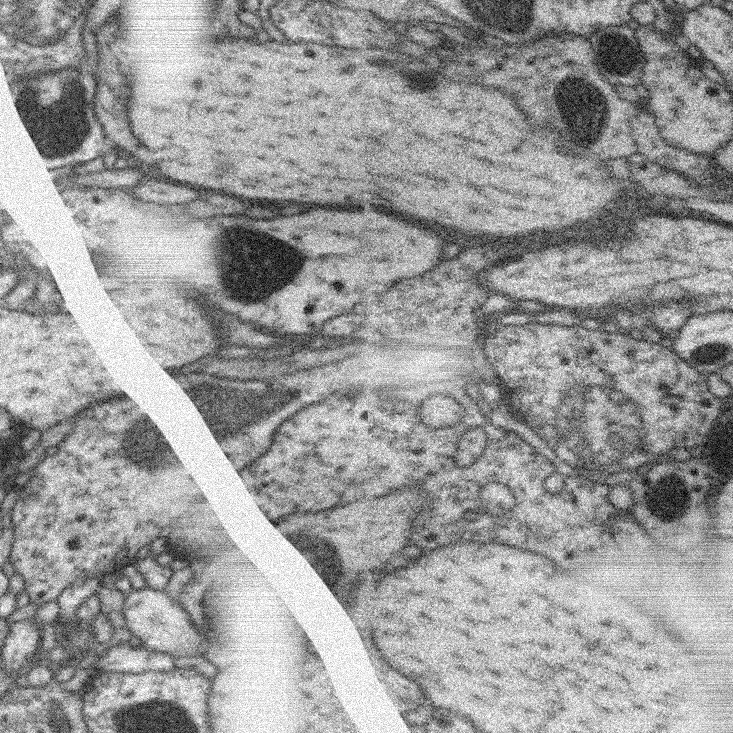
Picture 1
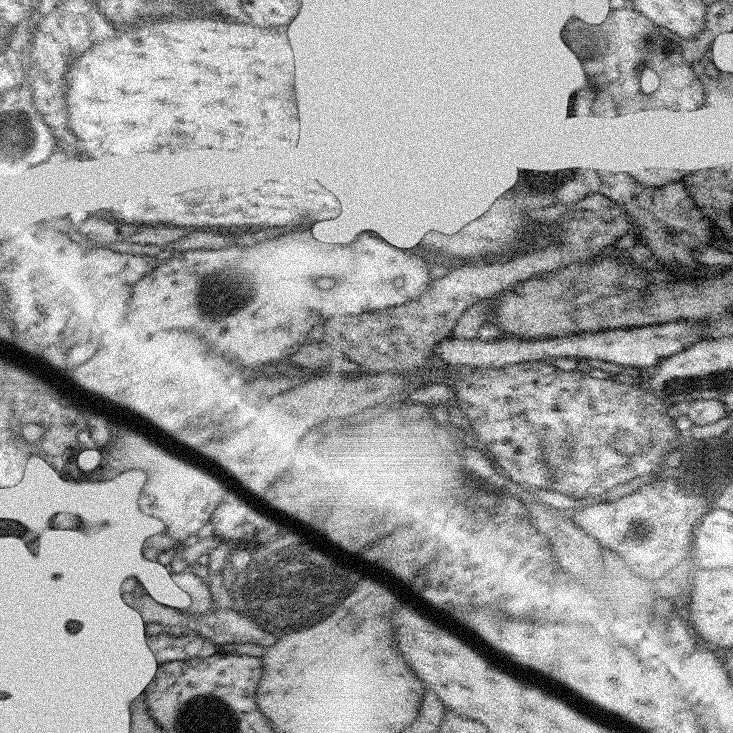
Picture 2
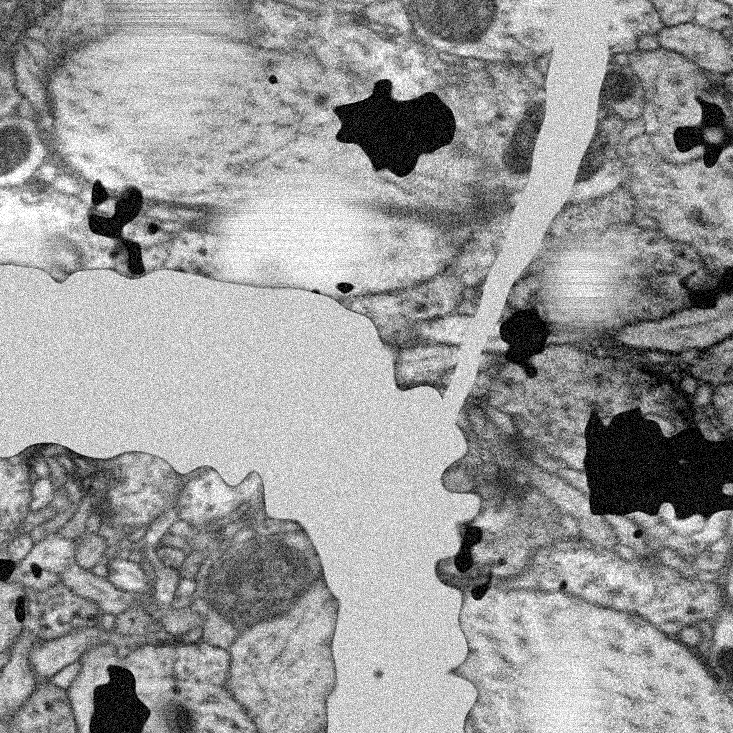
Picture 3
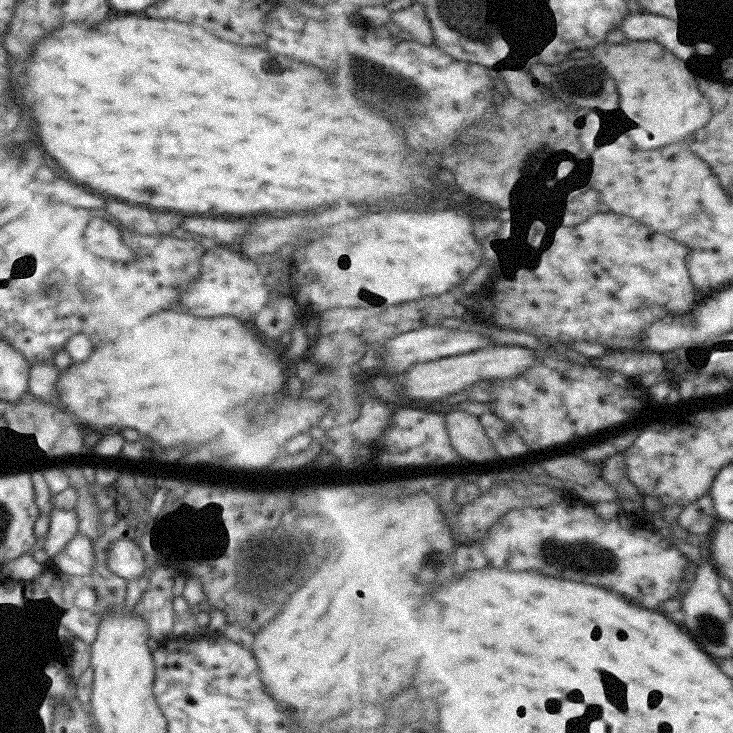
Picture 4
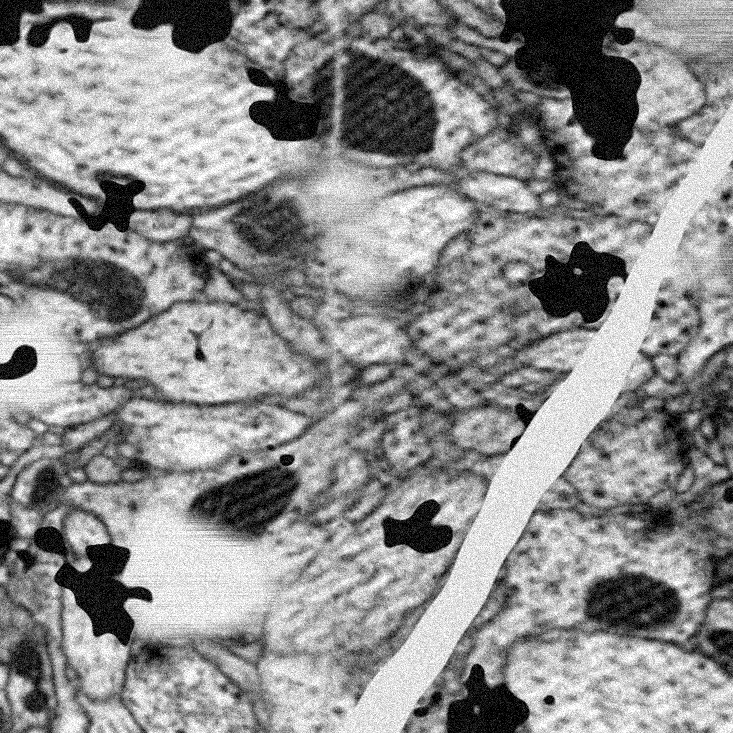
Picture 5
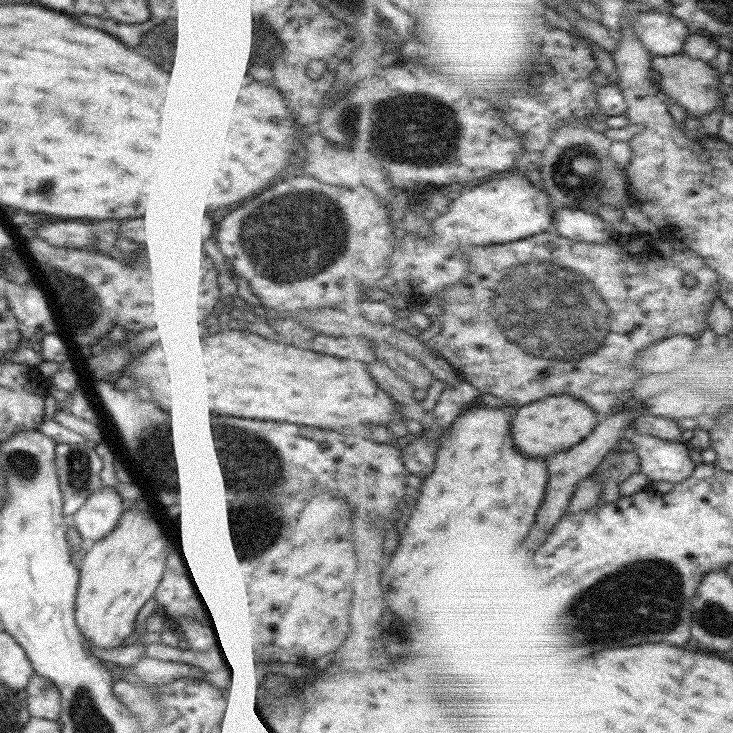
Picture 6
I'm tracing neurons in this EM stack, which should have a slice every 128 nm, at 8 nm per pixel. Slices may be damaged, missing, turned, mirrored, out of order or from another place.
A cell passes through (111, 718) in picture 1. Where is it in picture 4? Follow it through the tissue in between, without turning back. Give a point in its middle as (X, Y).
(222, 729)

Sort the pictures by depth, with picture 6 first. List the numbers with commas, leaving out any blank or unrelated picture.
6, 5, 4, 3, 2, 1

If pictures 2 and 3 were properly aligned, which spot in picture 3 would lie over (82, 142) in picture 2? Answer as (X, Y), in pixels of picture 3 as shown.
(82, 152)

